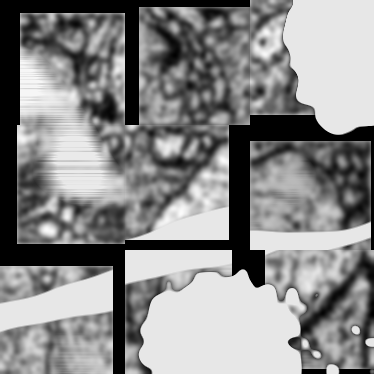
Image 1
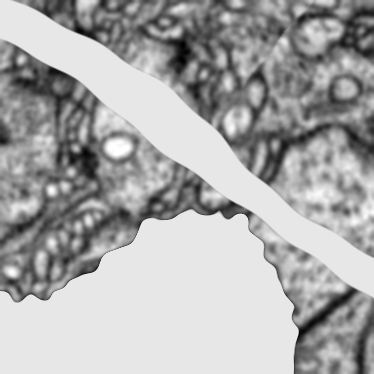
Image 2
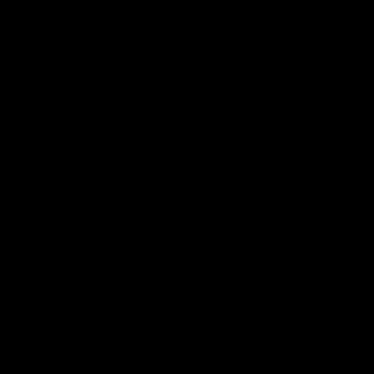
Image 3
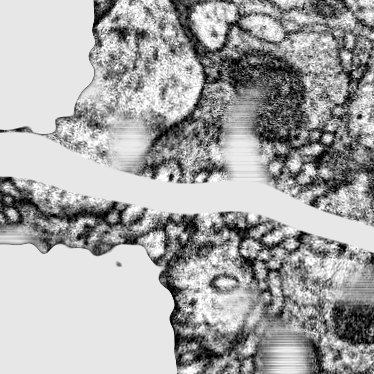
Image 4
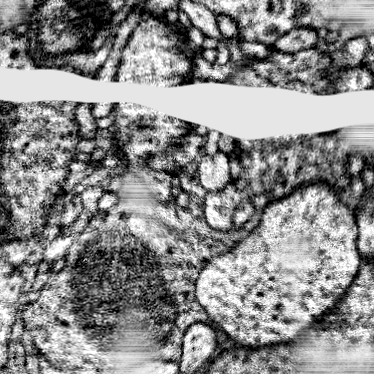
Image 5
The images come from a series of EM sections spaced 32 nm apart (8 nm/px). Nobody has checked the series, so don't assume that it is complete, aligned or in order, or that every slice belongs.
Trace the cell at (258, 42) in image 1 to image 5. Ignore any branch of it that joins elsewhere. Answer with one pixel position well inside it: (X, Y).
(297, 40)

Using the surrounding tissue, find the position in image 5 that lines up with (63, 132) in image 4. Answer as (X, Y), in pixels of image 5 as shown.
(315, 237)

